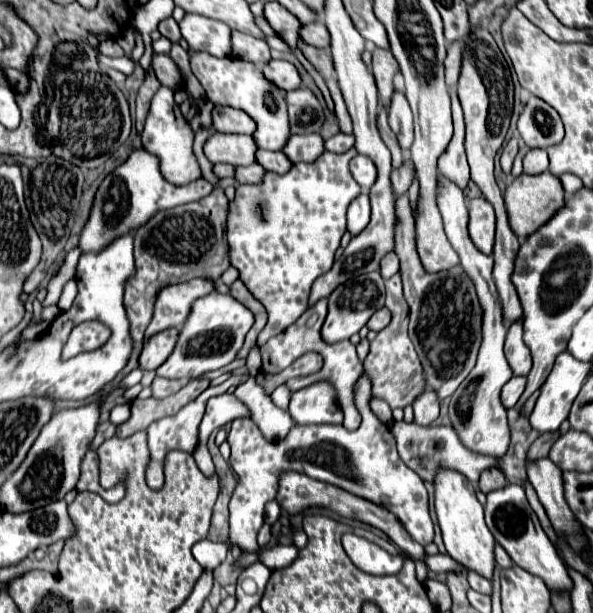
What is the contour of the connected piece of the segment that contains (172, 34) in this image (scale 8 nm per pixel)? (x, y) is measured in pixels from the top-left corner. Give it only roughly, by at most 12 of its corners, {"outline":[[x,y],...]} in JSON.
{"outline":[[172,17],[160,21],[158,31],[172,43],[180,41],[180,29]]}

